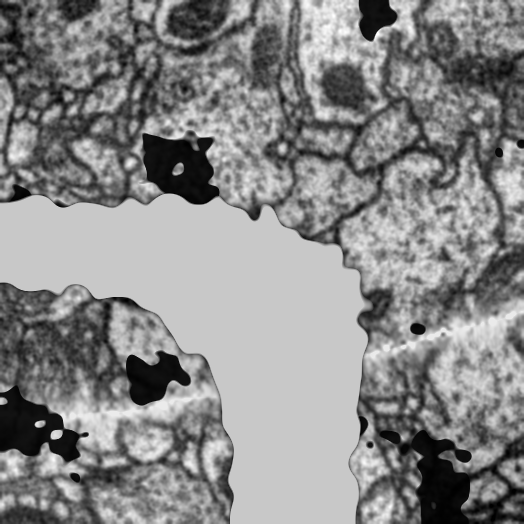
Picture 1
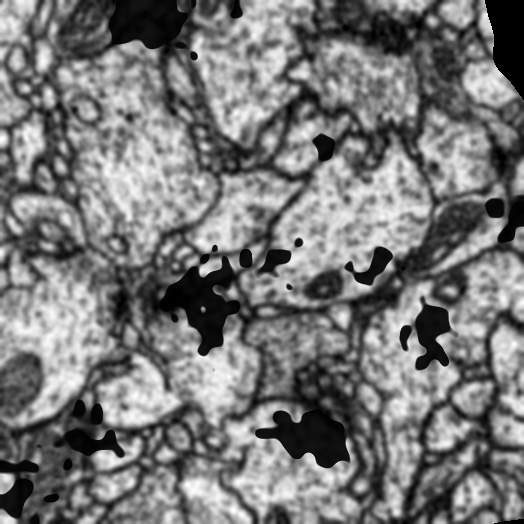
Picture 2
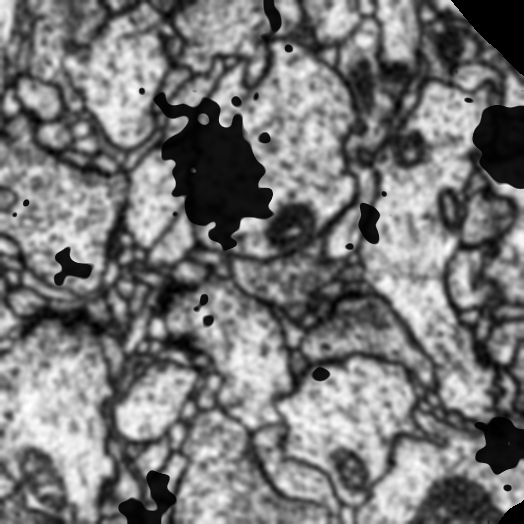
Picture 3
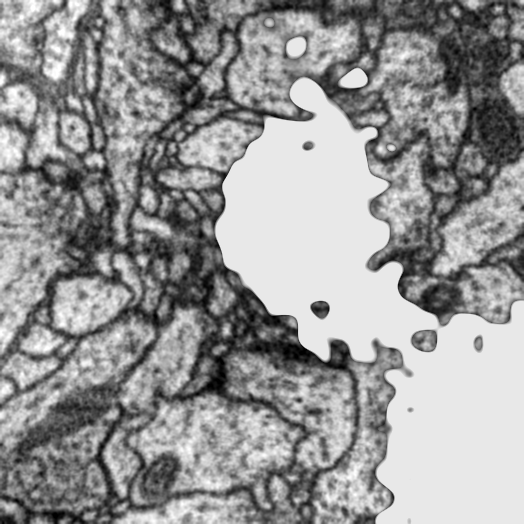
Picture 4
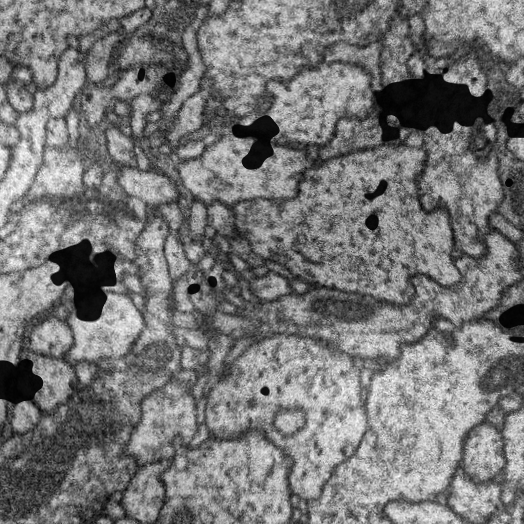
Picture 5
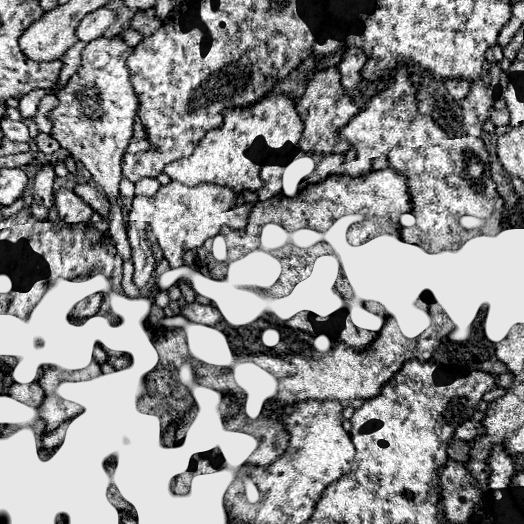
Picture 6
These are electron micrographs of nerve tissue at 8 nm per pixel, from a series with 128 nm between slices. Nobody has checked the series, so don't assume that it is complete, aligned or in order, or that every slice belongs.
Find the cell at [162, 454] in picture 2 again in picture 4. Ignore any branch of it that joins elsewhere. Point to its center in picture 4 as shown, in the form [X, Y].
[128, 272]

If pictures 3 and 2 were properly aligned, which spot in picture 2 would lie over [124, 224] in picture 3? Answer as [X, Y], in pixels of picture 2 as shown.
[182, 229]

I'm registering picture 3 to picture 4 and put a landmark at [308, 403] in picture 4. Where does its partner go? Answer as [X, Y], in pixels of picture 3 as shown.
[378, 342]

